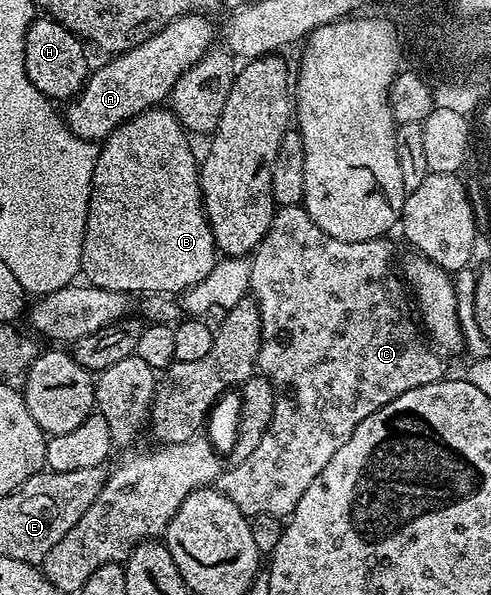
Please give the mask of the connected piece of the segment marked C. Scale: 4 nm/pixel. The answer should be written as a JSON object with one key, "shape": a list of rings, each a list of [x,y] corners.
{"shape":[[[280,205],[276,208],[275,218],[267,234],[263,236],[263,242],[255,249],[253,256],[250,258],[251,263],[251,285],[250,296],[259,304],[259,314],[261,315],[262,329],[261,347],[259,348],[259,359],[257,362],[257,369],[262,376],[268,378],[272,385],[275,386],[275,410],[273,411],[273,419],[269,423],[269,431],[265,431],[265,439],[261,439],[261,444],[253,450],[249,459],[245,459],[241,463],[231,465],[224,468],[219,477],[213,482],[214,488],[218,489],[221,495],[225,495],[225,499],[233,499],[233,503],[237,503],[237,507],[246,513],[248,518],[256,517],[262,513],[271,513],[274,517],[282,518],[283,513],[286,515],[294,514],[297,503],[301,503],[301,495],[305,495],[305,491],[309,488],[309,483],[313,483],[313,479],[317,479],[317,475],[321,475],[321,471],[329,464],[329,459],[333,459],[333,455],[337,455],[337,450],[345,443],[349,443],[349,439],[353,435],[353,431],[357,431],[359,424],[365,420],[369,415],[373,415],[373,411],[377,411],[381,407],[385,407],[385,403],[393,403],[393,399],[397,399],[397,395],[405,395],[405,391],[413,391],[413,387],[425,387],[429,383],[437,383],[444,380],[445,373],[443,373],[443,361],[440,350],[425,336],[424,330],[421,328],[420,322],[417,320],[416,314],[413,312],[413,305],[410,300],[403,301],[403,289],[405,293],[405,285],[401,280],[400,274],[391,270],[391,260],[395,257],[395,249],[390,245],[390,240],[378,237],[377,239],[369,239],[361,243],[349,243],[345,239],[333,239],[333,235],[325,235],[325,231],[321,231],[321,227],[317,227],[317,223],[313,223],[313,219],[309,219],[306,209],[302,205]]]}

